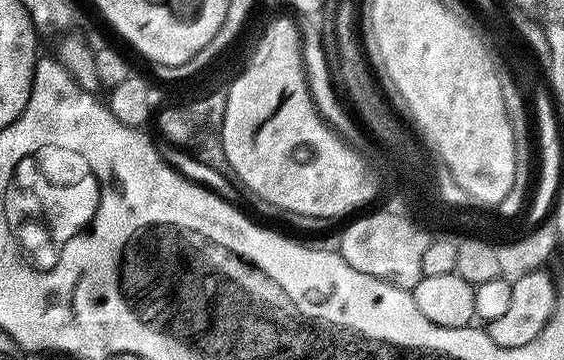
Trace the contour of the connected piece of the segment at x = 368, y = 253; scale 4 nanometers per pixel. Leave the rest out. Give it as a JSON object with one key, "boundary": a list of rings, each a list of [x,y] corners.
{"boundary":[[[381,210],[375,212],[373,216],[364,216],[354,221],[341,234],[338,245],[340,257],[362,274],[370,274],[387,284],[411,290],[424,275],[422,254],[426,254],[429,233],[406,217],[396,217]]]}

